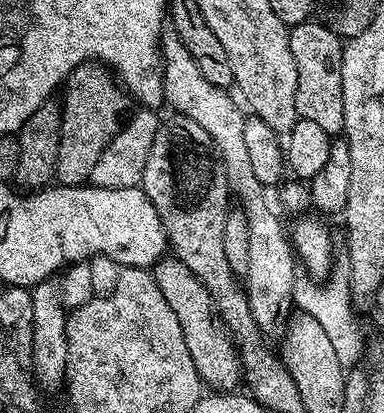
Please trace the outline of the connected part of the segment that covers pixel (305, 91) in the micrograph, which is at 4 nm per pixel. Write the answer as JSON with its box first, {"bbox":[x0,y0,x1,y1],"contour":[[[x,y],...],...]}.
{"bbox":[290,19,344,134],"contour":[[[317,19],[305,20],[302,24],[290,28],[290,45],[292,58],[296,58],[296,110],[301,119],[318,123],[323,130],[331,134],[342,132],[344,126],[344,94],[340,82],[340,66],[342,65],[343,37],[333,27],[317,24]]]}

